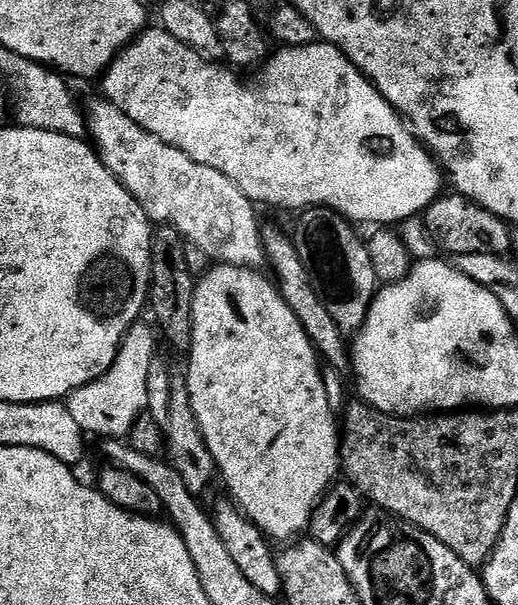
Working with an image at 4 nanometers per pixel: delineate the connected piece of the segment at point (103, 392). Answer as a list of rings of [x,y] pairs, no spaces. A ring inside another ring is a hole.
[[[138,320],[127,331],[121,347],[117,350],[117,358],[107,373],[93,382],[88,382],[83,388],[69,393],[67,405],[71,417],[86,435],[98,434],[98,439],[101,440],[124,439],[133,431],[133,424],[137,417],[146,413],[149,405],[147,372],[151,372],[151,364],[156,355],[153,353],[157,350],[157,342],[159,343],[154,327],[148,321],[146,322]]]

